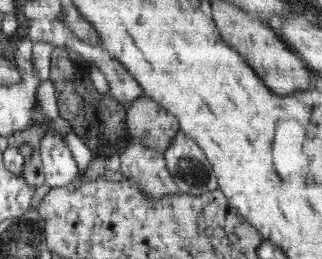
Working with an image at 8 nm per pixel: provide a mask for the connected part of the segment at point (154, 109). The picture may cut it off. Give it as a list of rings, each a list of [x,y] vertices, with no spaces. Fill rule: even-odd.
[[[148,96],[127,103],[127,129],[135,142],[151,148],[170,146],[180,123],[176,116]]]

